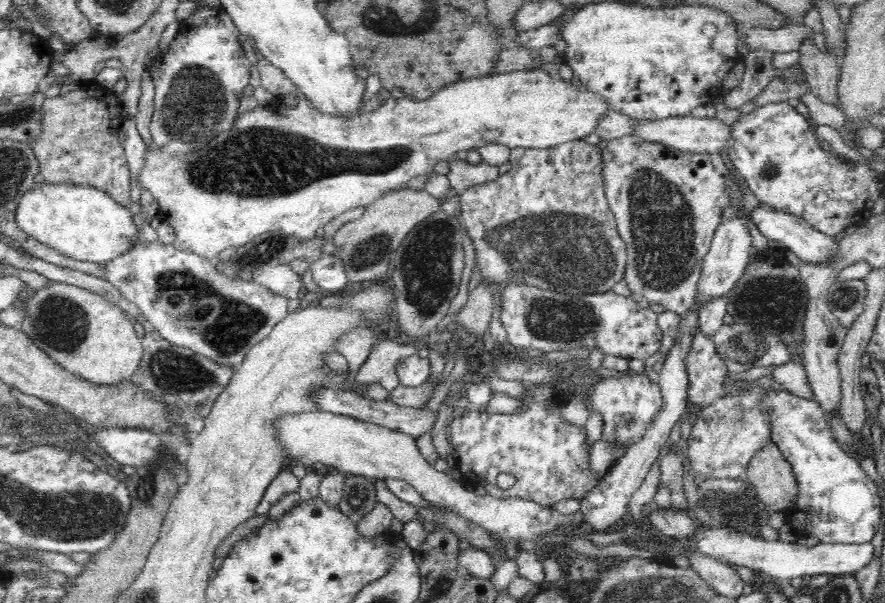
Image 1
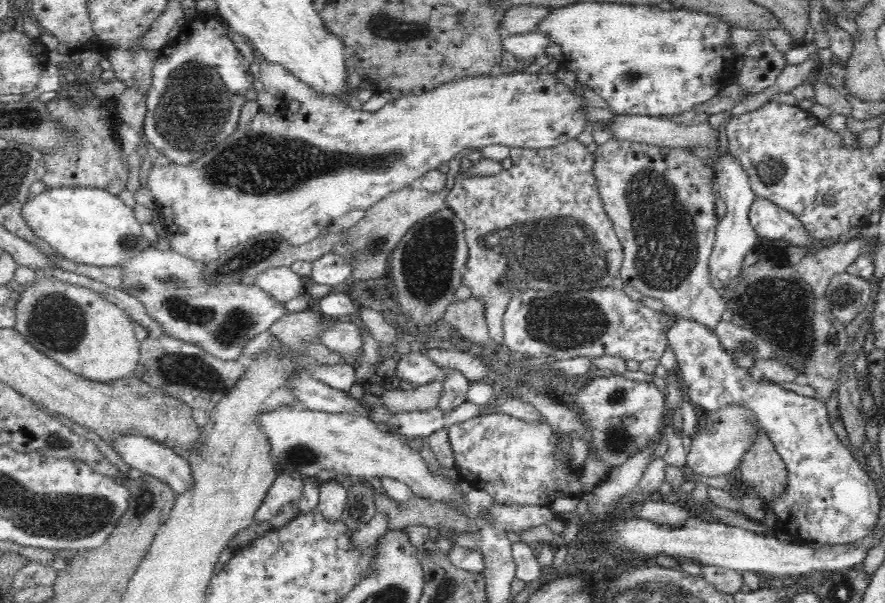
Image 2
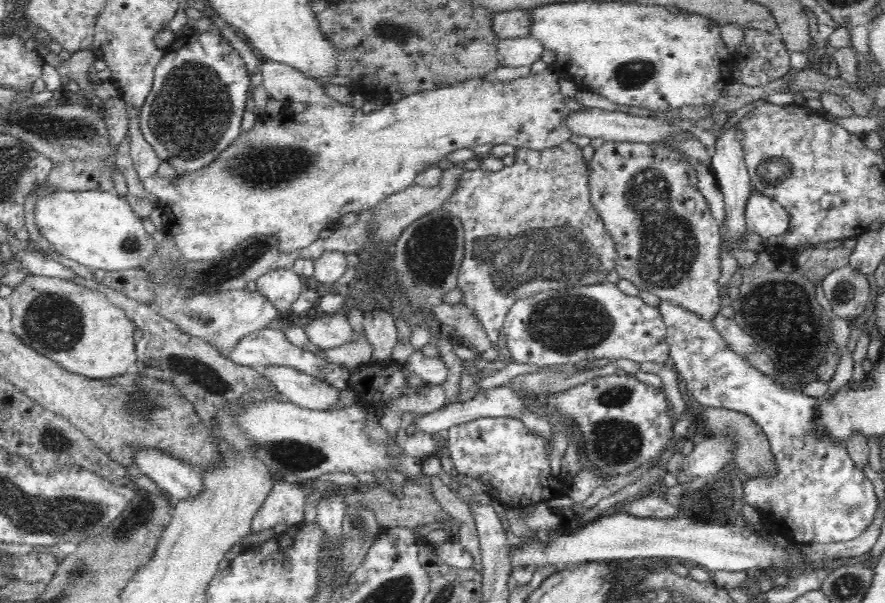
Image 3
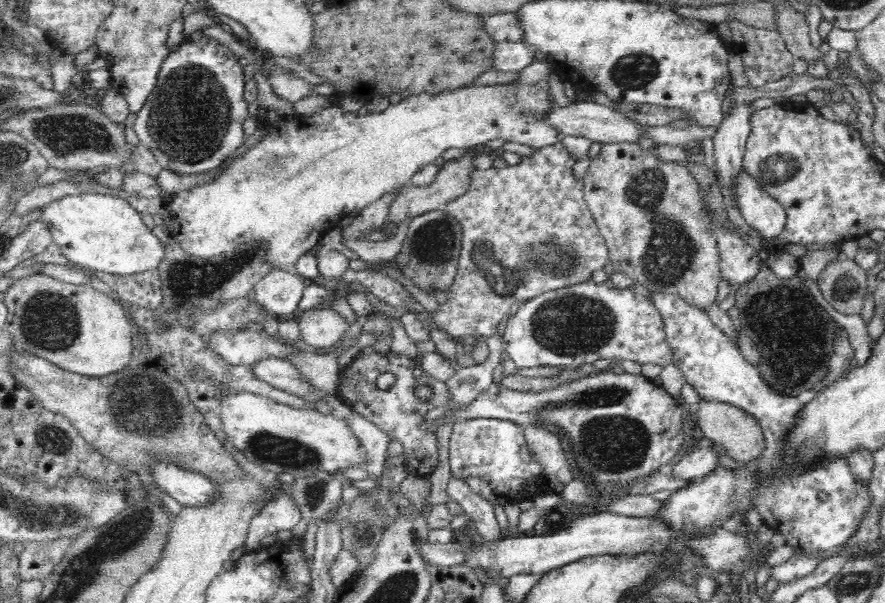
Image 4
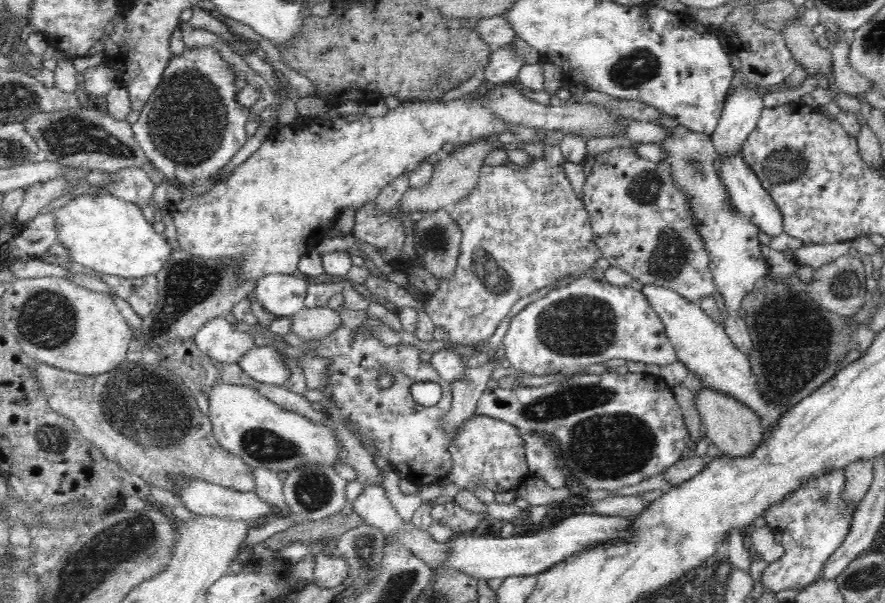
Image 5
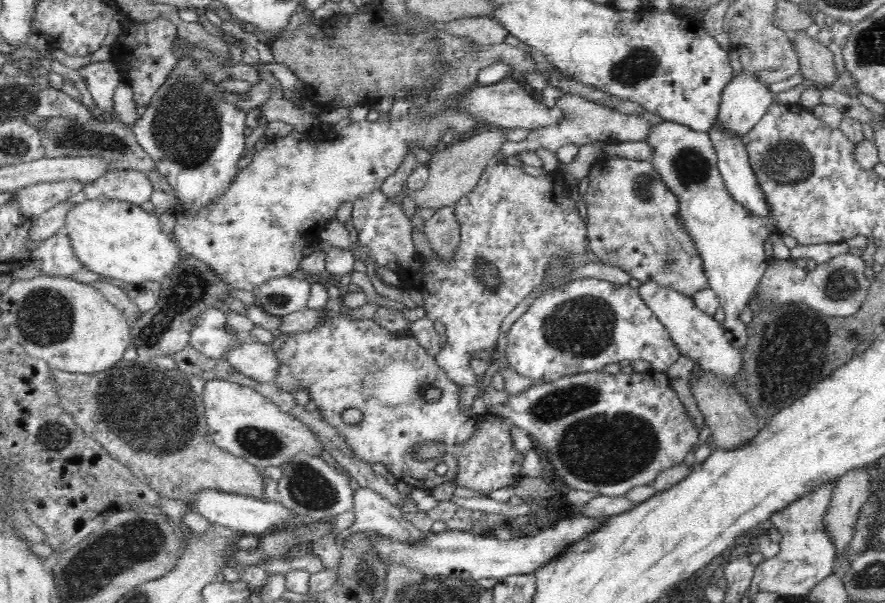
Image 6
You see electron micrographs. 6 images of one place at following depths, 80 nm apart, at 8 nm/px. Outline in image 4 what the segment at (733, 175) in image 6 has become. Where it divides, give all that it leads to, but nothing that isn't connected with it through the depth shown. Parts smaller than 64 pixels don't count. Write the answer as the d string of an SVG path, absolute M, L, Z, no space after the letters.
M744 171L738 180L738 206L749 227L766 239L777 238L785 230L784 207Z

